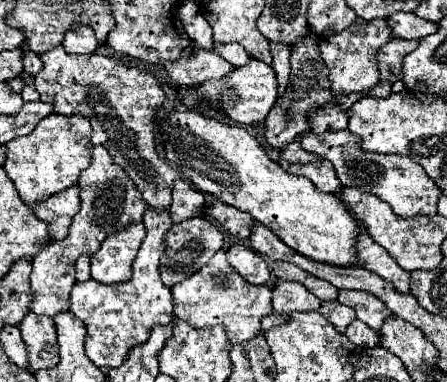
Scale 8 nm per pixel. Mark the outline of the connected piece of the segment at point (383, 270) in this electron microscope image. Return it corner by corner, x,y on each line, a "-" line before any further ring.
360,226
360,236
358,236
358,258
362,260
362,266
366,270
376,272
380,278
392,282
398,292
408,292
410,272
402,270
382,246
374,244
370,234
366,234
364,226

